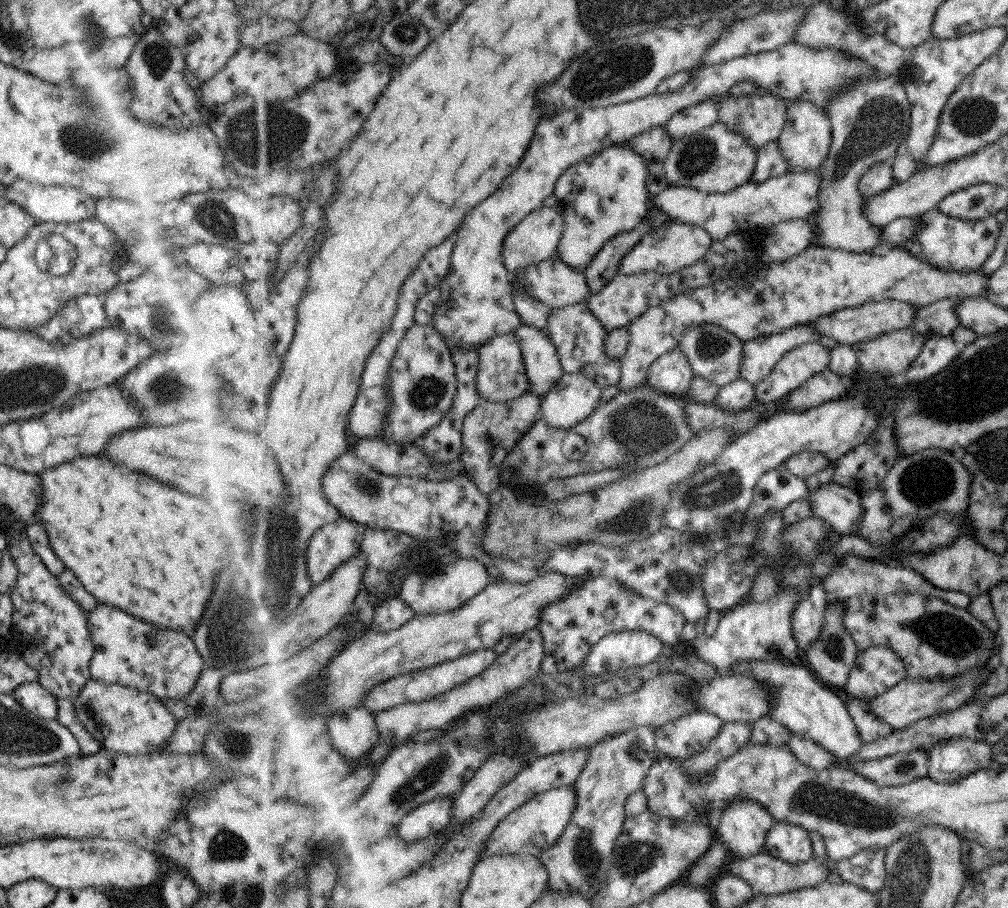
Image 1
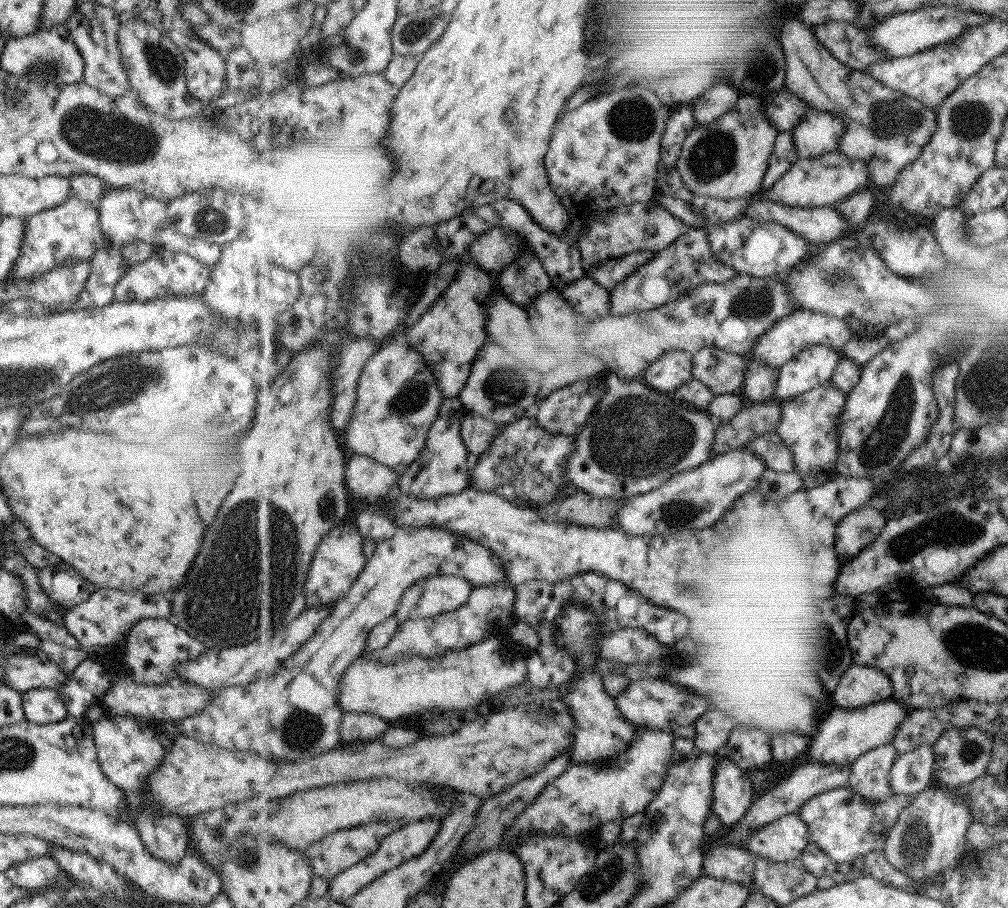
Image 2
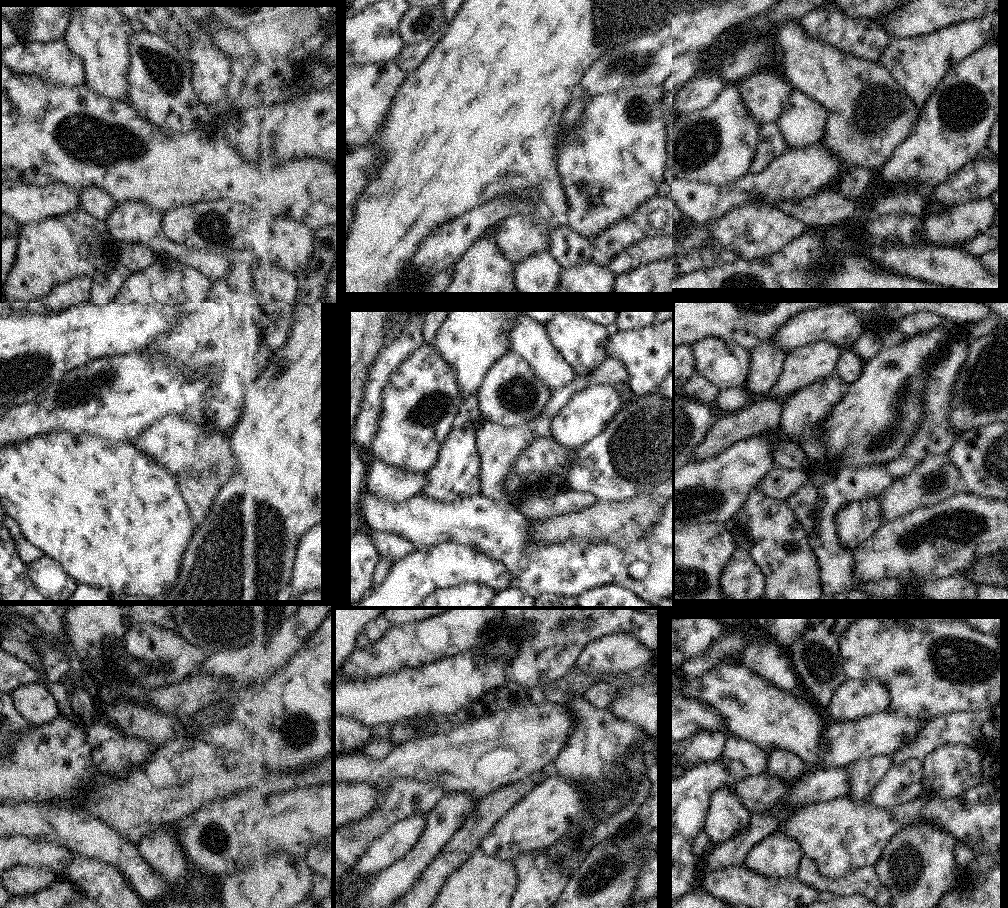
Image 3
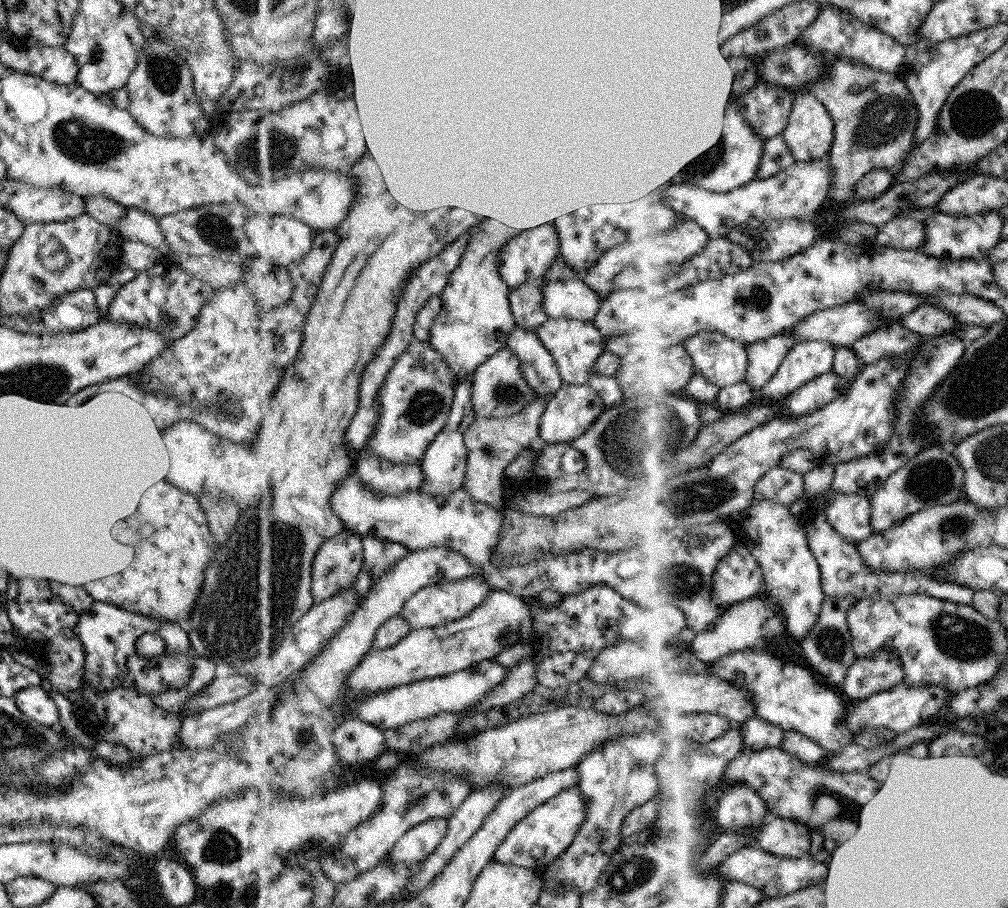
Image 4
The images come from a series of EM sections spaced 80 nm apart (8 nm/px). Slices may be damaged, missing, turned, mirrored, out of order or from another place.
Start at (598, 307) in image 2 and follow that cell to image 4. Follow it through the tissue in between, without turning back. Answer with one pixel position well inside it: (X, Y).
(574, 300)

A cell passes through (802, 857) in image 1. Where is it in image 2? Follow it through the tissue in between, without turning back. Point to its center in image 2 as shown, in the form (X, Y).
(785, 841)

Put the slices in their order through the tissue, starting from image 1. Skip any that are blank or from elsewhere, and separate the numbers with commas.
1, 4, 3, 2

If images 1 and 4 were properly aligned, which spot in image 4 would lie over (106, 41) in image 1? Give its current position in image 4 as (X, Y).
(110, 56)

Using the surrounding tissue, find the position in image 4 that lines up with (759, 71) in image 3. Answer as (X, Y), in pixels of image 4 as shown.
(770, 78)

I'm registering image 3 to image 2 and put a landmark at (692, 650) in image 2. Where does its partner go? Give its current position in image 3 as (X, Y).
(683, 664)

